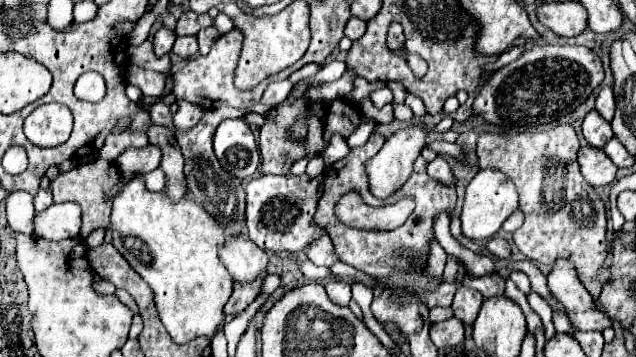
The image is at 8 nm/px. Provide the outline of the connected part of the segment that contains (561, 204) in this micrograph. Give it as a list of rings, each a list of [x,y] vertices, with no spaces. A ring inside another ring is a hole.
[[[560,125],[536,135],[516,137],[490,135],[478,137],[480,169],[500,169],[508,175],[520,195],[524,225],[512,235],[516,247],[532,261],[552,265],[564,257],[570,259],[582,277],[594,277],[606,257],[606,213],[604,203],[580,173],[576,151],[580,147],[572,125]]]

